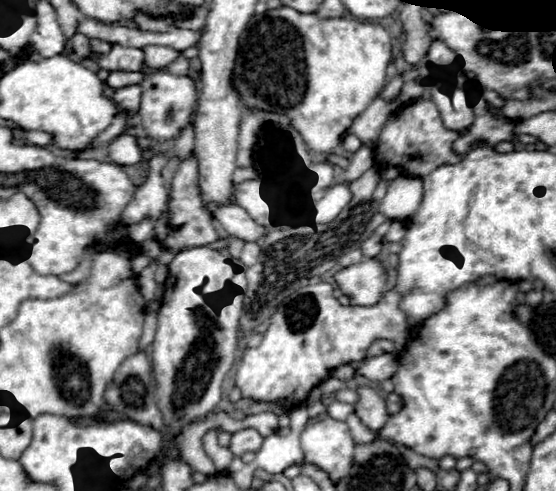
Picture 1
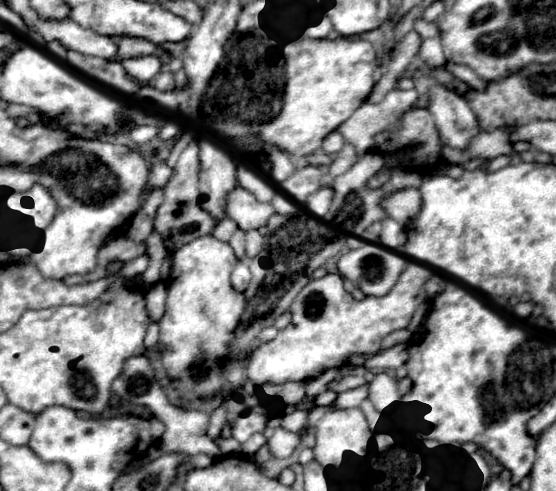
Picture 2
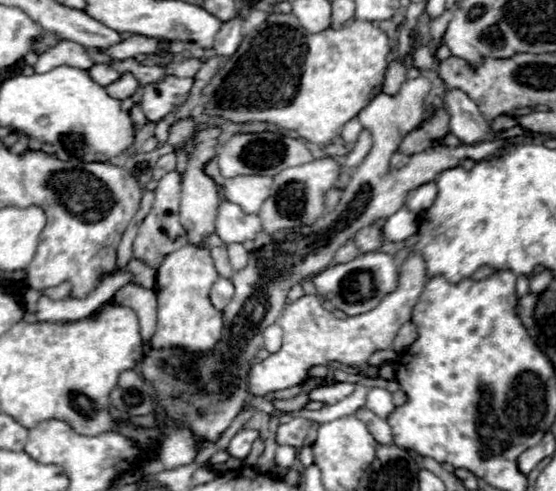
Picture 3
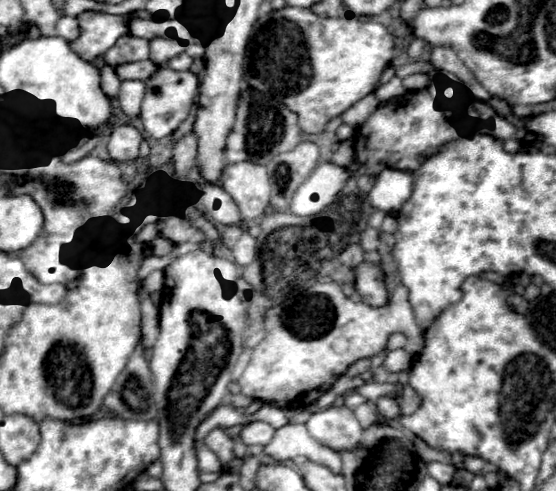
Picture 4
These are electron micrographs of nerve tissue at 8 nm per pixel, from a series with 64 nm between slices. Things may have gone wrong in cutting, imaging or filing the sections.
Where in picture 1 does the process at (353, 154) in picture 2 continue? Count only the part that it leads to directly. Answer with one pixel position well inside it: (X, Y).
(363, 159)

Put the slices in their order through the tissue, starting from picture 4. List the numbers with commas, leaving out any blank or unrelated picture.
4, 1, 2, 3

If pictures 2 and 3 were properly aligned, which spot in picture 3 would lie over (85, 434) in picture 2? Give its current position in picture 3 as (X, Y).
(79, 443)

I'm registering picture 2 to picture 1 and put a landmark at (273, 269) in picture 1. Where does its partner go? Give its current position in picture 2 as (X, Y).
(279, 258)

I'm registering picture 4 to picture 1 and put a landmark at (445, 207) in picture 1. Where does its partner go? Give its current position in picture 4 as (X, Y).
(442, 205)

